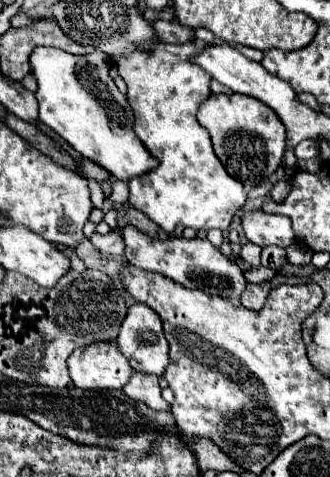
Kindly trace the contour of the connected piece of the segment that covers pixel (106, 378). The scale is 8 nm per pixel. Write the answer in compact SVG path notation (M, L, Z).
M98 341L76 349L68 357L70 379L80 389L120 389L132 375L114 341Z

